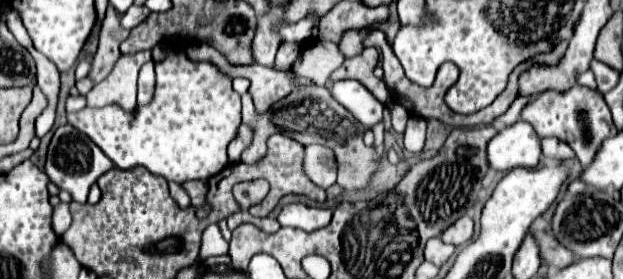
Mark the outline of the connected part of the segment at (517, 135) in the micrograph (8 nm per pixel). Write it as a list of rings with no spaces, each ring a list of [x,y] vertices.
[[[518,121],[498,131],[486,147],[488,167],[496,171],[510,171],[516,167],[534,169],[540,163],[540,139],[532,125]]]

